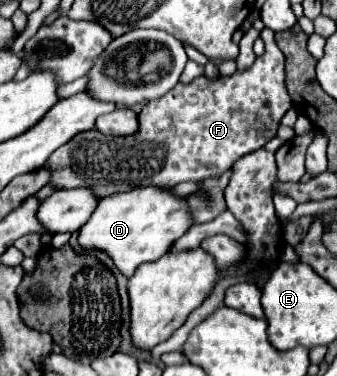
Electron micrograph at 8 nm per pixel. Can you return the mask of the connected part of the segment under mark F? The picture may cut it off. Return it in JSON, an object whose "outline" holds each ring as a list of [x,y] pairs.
{"outline":[[[265,28],[259,35],[263,38],[265,52],[249,70],[237,70],[233,76],[217,78],[199,76],[189,84],[175,84],[175,88],[171,88],[165,96],[145,104],[141,110],[141,128],[133,136],[105,136],[93,128],[77,134],[73,140],[63,144],[47,160],[47,166],[51,168],[51,184],[55,184],[59,190],[89,184],[95,188],[95,194],[103,198],[147,184],[175,186],[185,180],[203,182],[227,172],[241,156],[263,148],[271,138],[277,136],[281,118],[293,106],[293,102],[285,86],[285,56],[275,44],[273,32]]]}

